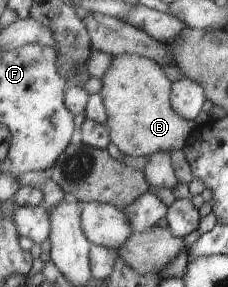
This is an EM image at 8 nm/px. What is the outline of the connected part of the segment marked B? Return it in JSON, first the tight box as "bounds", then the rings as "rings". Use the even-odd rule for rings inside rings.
{"bounds":[100,53,199,157],"rings":[[[130,53],[113,57],[112,66],[107,68],[102,80],[100,94],[103,96],[107,110],[108,120],[105,123],[108,125],[111,141],[124,156],[149,157],[162,151],[172,154],[174,151],[182,151],[186,146],[190,135],[199,126],[194,120],[186,120],[174,110],[171,104],[172,90],[172,80],[166,76],[161,64],[155,60],[140,55],[131,55]]]}

